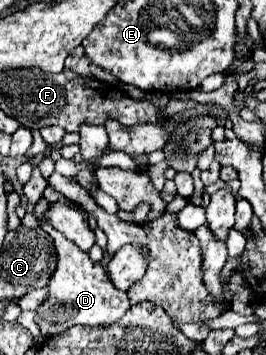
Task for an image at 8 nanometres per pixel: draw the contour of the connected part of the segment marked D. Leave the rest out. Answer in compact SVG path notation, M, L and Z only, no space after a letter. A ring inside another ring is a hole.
M40 200L34 206L34 216L38 218L40 226L52 236L54 246L56 246L56 254L58 254L58 268L52 274L50 282L48 282L48 300L38 306L38 316L36 322L40 326L40 332L44 338L50 338L54 334L60 334L76 324L82 326L108 326L108 324L116 324L116 320L120 320L126 310L130 308L130 300L126 296L126 292L120 292L112 280L108 280L108 272L102 268L102 264L94 264L86 252L80 252L80 248L76 244L72 244L70 240L66 240L60 232L56 232L54 228L50 228L42 218L44 218L44 210L46 210L48 202Z

